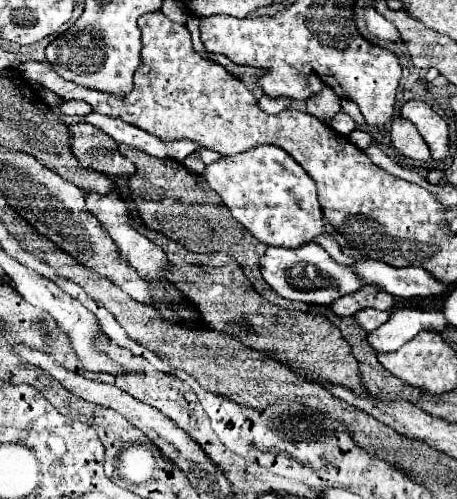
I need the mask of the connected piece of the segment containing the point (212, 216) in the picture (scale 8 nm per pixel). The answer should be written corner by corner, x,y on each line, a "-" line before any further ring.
119,144
119,152
127,156
129,160
135,162
137,172
129,178
129,188
131,188
131,198
135,202
139,218
153,230
169,236
171,240
183,244
191,252
225,252
231,258
235,258
241,266
253,288
269,302
287,308
287,310
301,310
309,312
313,306
299,304
299,302
289,302
275,294
271,286
263,280
259,272
259,258
267,250
263,242
253,238
253,234
241,226
227,210
227,206
221,204
203,204
199,192
207,190
207,182
201,174
193,174
185,170
185,166
177,160
161,160
145,154
139,148
131,148
125,144

